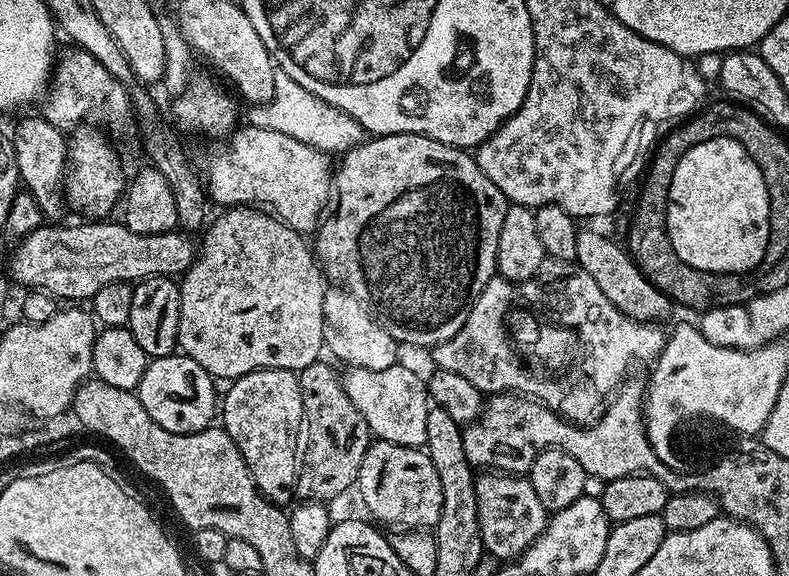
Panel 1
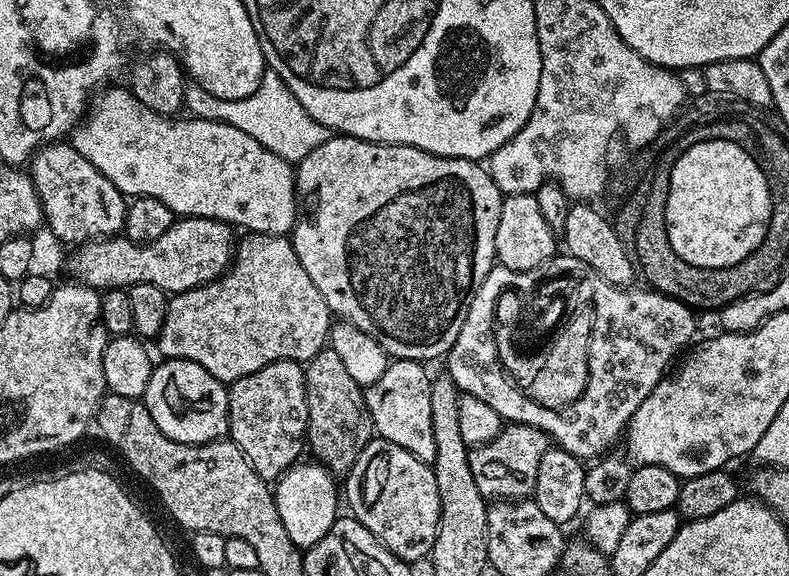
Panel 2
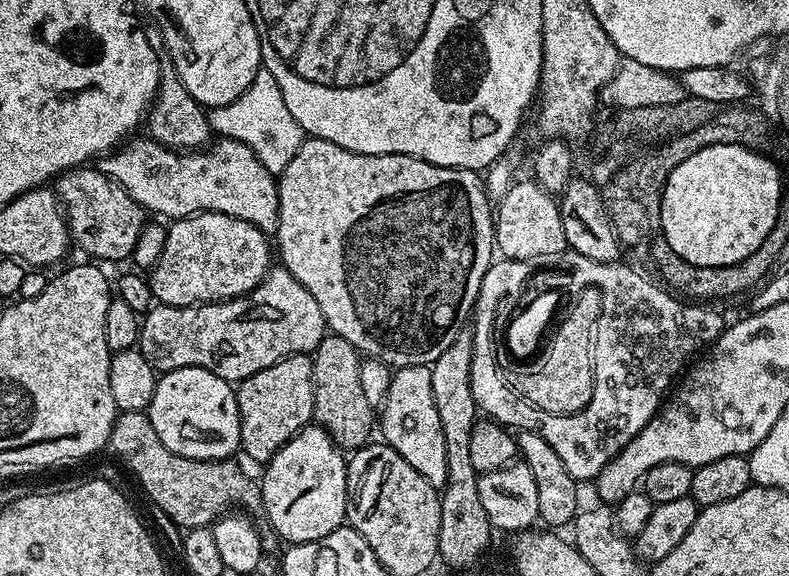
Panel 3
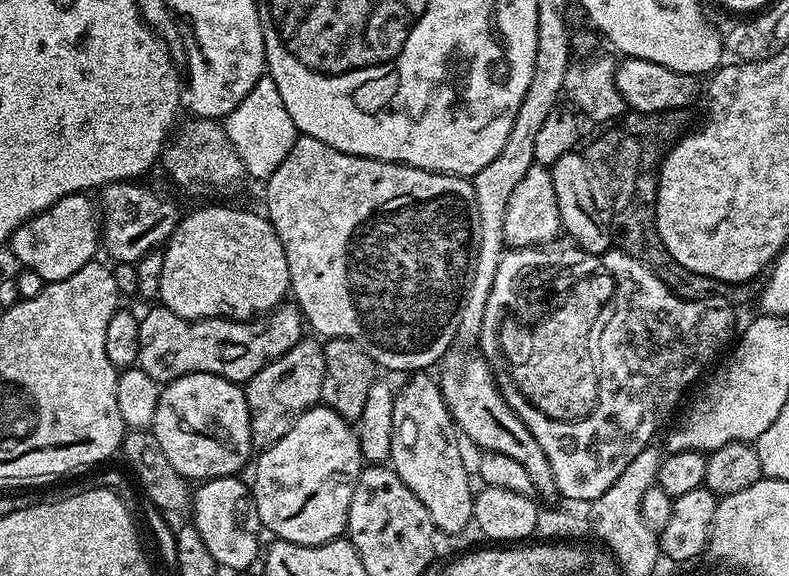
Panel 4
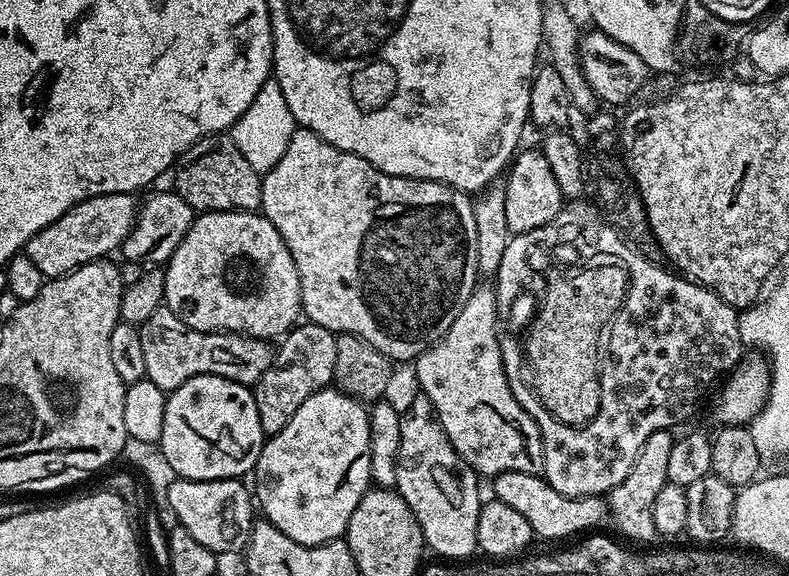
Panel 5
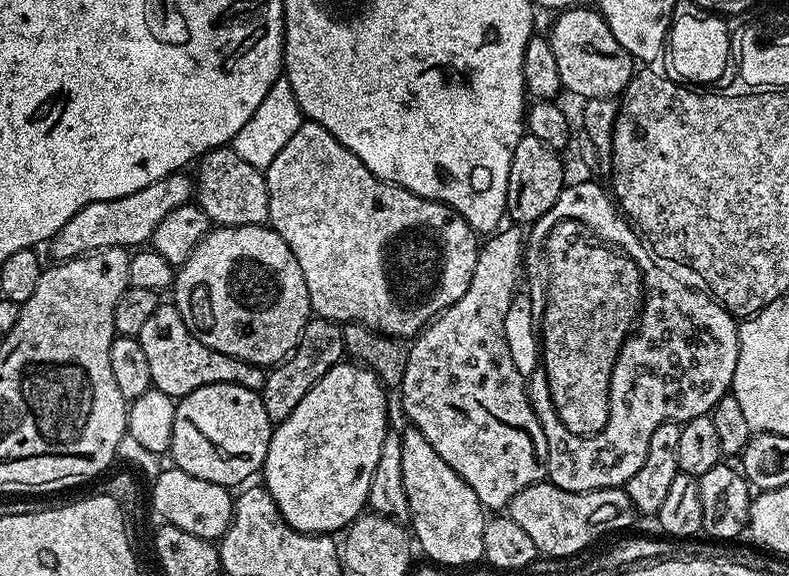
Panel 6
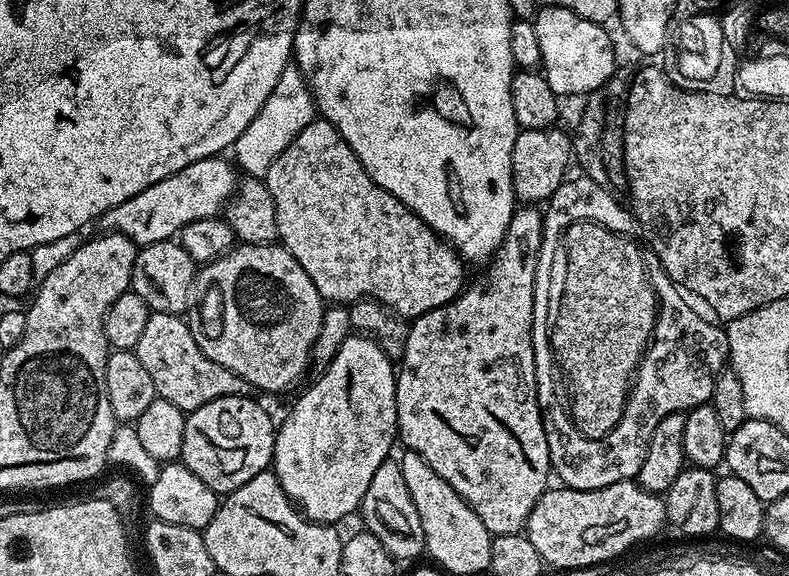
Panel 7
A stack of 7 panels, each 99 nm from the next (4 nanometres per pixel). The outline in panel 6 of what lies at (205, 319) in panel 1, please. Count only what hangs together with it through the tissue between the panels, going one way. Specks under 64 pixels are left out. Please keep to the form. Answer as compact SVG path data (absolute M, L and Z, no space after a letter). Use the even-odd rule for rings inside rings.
M160 303L154 314L150 314L146 326L142 326L138 339L150 365L152 387L167 396L179 398L190 394L190 390L198 390L198 386L211 384L237 384L257 390L264 386L265 369L258 364L218 354L218 350L210 350L210 346L202 346L202 342L190 334L186 322L182 322L175 303Z

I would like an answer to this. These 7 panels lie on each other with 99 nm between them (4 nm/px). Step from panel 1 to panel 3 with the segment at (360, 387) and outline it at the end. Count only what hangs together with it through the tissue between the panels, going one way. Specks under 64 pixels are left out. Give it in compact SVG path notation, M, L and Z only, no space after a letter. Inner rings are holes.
M427 364L393 371L390 390L378 412L378 428L384 431L383 443L398 450L398 454L402 454L402 458L406 458L430 486L440 490L446 482L446 438L442 438L442 422L438 422L438 410L434 407L431 373Z

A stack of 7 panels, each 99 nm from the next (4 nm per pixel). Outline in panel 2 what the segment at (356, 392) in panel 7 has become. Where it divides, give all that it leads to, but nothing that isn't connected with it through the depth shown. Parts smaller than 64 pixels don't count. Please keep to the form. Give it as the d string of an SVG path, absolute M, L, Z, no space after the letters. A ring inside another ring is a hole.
M304 463L293 464L274 484L278 518L282 518L282 526L286 526L286 534L290 534L290 542L294 542L301 550L313 548L338 518L338 511L336 512L337 481L332 473L323 468L321 464Z

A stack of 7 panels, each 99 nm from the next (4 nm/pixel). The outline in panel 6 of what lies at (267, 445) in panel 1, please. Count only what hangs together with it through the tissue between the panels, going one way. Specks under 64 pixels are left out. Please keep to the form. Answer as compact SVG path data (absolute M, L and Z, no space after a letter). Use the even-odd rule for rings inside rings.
M313 318L302 330L296 349L265 375L264 386L259 389L262 406L266 406L266 414L274 422L290 418L291 412L298 407L298 402L314 390L318 378L326 374L335 364L345 359L344 330L337 321Z

